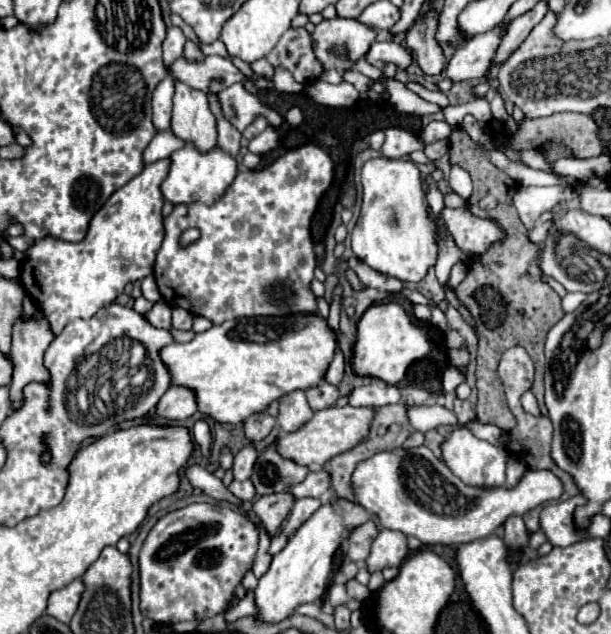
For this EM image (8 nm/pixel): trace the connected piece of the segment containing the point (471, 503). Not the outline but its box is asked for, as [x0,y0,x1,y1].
[352,447,562,545]

